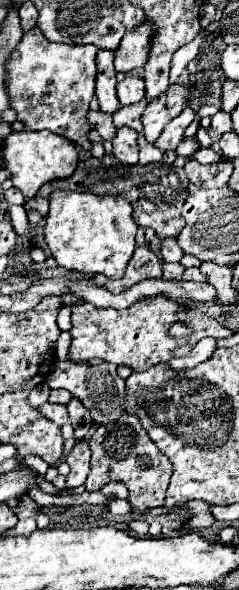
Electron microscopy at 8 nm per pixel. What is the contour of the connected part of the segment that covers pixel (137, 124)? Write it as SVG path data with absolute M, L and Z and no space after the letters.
M139 101L131 107L121 107L119 113L113 113L113 121L117 127L131 127L135 129L137 133L143 133L143 125L141 125L141 115L147 107L147 101Z

